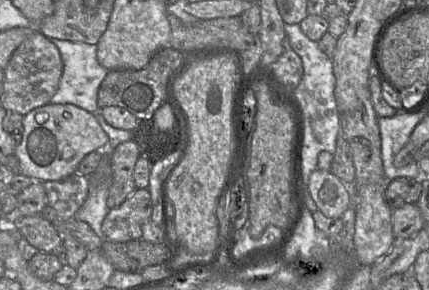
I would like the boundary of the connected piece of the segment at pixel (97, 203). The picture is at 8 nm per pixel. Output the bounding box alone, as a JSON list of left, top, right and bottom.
[74,181,111,241]

